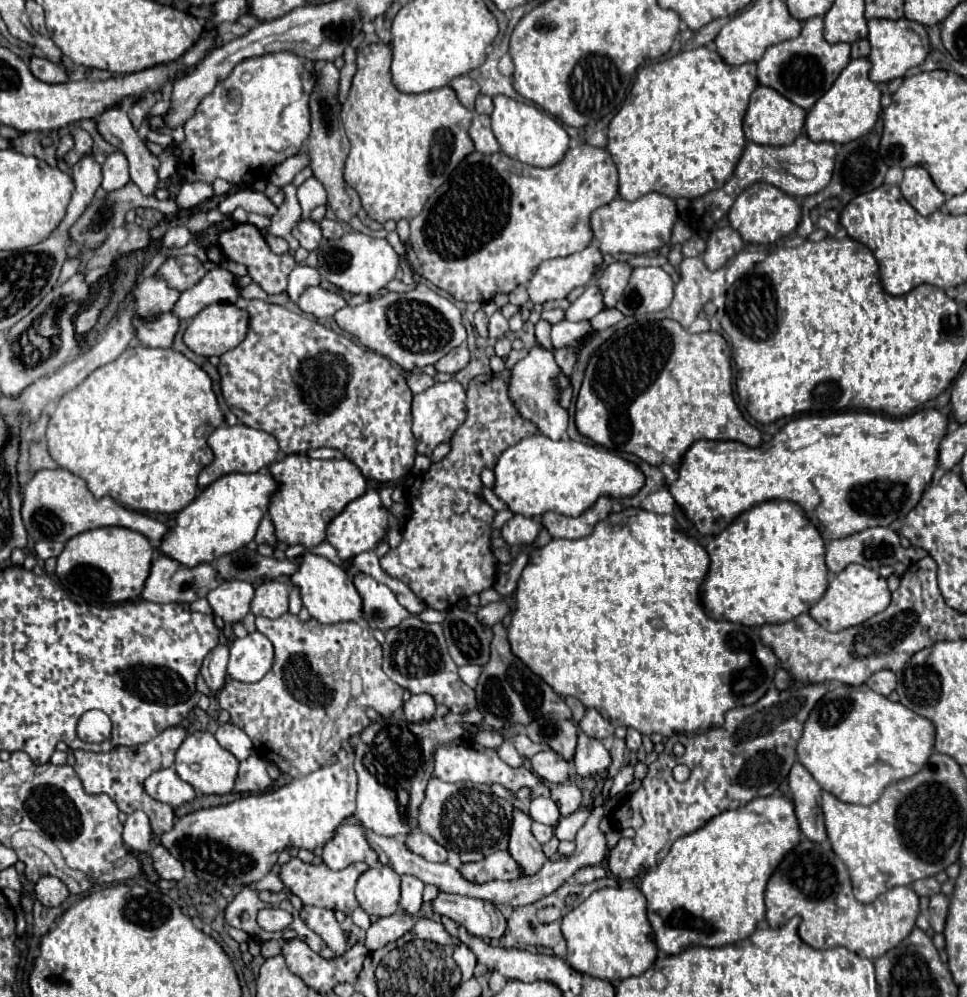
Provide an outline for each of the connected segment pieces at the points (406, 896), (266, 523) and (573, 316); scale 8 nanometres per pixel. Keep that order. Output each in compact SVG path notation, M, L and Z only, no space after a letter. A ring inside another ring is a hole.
M411 875L401 877L401 899L399 907L409 915L417 915L421 909L421 895L423 895L423 881Z
M265 515L259 523L259 529L257 529L257 535L255 535L255 543L261 545L261 543L267 543L271 547L275 547L277 539L275 539L275 533L273 533L273 523L269 519L269 515Z
M587 285L585 293L571 303L571 307L565 311L567 321L583 321L593 319L599 311L603 311L603 293L599 293L597 285Z

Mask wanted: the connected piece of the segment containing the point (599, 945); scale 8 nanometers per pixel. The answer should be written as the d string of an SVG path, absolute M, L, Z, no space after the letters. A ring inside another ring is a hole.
M605 887L591 893L581 905L563 917L561 933L567 941L567 965L595 979L621 981L641 975L657 957L653 931L645 915L645 897L637 887Z

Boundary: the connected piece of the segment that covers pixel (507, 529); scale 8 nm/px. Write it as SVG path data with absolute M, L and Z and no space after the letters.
M515 515L501 527L501 537L507 545L531 545L541 529L541 523L535 519L527 519L523 515Z

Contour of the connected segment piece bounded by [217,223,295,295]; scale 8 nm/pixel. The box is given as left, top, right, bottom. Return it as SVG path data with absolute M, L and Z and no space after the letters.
M241 223L233 229L227 229L219 235L219 241L221 245L221 253L229 259L229 261L235 261L235 263L241 263L247 267L247 273L249 277L253 279L253 283L257 283L265 293L269 295L277 295L277 293L283 293L287 289L287 277L289 273L293 271L295 267L295 261L291 255L277 255L269 249L263 233L251 225L251 223Z

